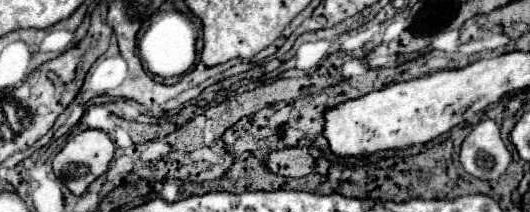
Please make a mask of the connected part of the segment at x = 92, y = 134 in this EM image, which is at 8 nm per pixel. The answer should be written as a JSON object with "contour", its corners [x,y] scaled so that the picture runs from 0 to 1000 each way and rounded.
{"contour":[[[164,608],[149,637],[142,637],[100,750],[100,816],[108,825],[108,844],[115,863],[123,863],[123,882],[138,910],[138,920],[157,920],[160,892],[183,844],[191,835],[202,797],[206,769],[213,759],[213,722],[217,722],[217,675],[206,656],[202,627],[183,618],[183,608]]]}

